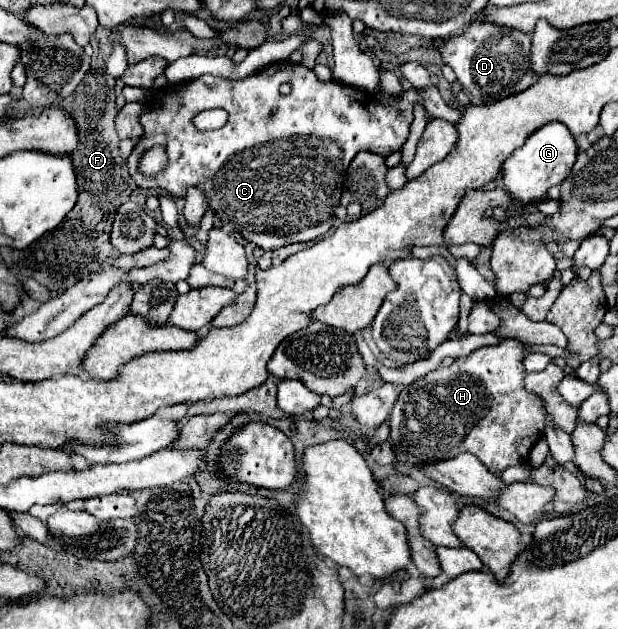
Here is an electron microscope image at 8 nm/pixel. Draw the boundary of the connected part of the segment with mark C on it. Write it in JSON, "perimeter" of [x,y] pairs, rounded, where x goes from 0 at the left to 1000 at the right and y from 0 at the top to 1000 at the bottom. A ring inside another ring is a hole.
{"perimeter":[[[468,95],[442,99],[390,127],[364,127],[332,118],[316,127],[277,134],[277,140],[270,137],[231,172],[225,184],[231,216],[206,251],[206,264],[215,289],[231,302],[267,302],[267,308],[280,315],[296,315],[303,299],[325,299],[338,331],[364,359],[377,356],[377,369],[383,369],[403,388],[413,388],[426,397],[445,397],[481,385],[513,382],[539,362],[542,331],[552,318],[555,280],[565,258],[584,238],[600,238],[617,248],[629,248],[633,242],[646,238],[659,223],[662,197],[668,191],[668,169],[675,162],[681,162],[678,146],[662,143],[646,153],[636,169],[623,172],[607,159],[604,149],[594,153],[594,146],[581,146],[578,140],[555,137],[549,130],[523,134],[513,127],[506,111]],[[458,130],[471,134],[471,146],[464,153],[451,149],[451,137]],[[335,172],[367,175],[367,197],[345,210],[322,210],[312,203],[309,188]],[[445,172],[448,181],[439,184],[439,175]],[[244,232],[270,235],[273,264],[264,273],[264,289],[257,283],[235,286],[222,270],[225,245]]]}

